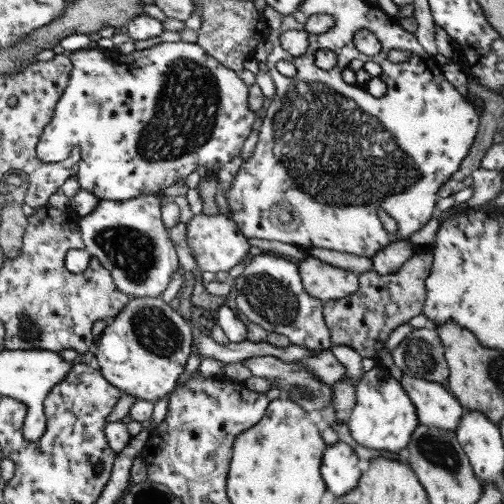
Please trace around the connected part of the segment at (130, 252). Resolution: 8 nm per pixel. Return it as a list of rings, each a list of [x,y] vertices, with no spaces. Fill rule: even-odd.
[[[157,195],[129,200],[98,200],[97,206],[77,220],[84,250],[109,271],[113,284],[129,298],[159,298],[171,274],[179,267],[169,230],[161,221]]]

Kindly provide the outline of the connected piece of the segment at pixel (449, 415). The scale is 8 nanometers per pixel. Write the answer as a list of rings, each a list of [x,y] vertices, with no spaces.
[[[404,372],[401,374],[401,378],[399,384],[413,403],[419,423],[431,426],[431,428],[455,430],[459,416],[465,409],[445,385],[411,378]]]

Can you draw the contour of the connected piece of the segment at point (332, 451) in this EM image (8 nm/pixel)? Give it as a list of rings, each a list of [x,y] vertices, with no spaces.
[[[344,442],[325,446],[319,468],[326,490],[333,496],[347,494],[355,488],[360,476],[357,460],[357,455]]]

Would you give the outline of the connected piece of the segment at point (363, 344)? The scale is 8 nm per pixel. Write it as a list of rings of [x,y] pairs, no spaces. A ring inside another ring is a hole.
[[[413,254],[393,274],[380,275],[375,271],[367,271],[358,275],[358,289],[337,300],[323,303],[322,317],[330,334],[330,344],[352,348],[360,357],[374,357],[384,347],[389,333],[398,326],[408,324],[408,320],[417,316],[423,308],[425,300],[424,280],[429,275],[432,258],[430,254]]]

